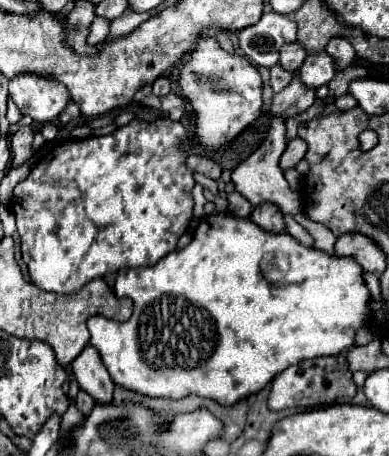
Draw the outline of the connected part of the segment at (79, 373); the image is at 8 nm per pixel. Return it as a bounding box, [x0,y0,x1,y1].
[71,344,113,402]

